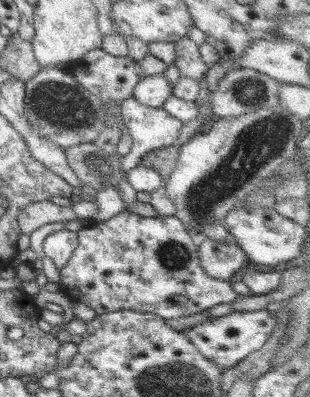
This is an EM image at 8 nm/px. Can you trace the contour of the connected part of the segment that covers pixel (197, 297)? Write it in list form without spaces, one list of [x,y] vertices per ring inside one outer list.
[[[124,209],[94,227],[75,226],[77,247],[62,266],[59,273],[59,290],[69,300],[90,307],[95,315],[128,309],[140,313],[152,313],[164,320],[188,317],[236,300],[236,293],[227,281],[214,279],[202,268],[198,260],[197,247],[176,216],[140,217]]]

